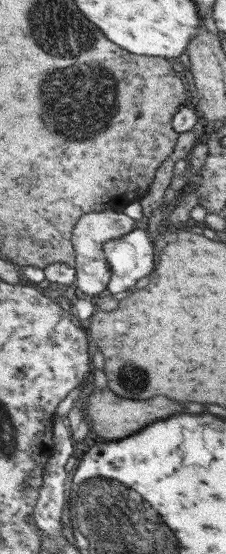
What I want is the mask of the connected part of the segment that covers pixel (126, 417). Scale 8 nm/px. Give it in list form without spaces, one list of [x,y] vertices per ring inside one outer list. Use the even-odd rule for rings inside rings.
[[[97,389],[89,396],[87,403],[87,421],[100,436],[105,436],[105,440],[124,439],[133,436],[139,430],[145,430],[148,426],[141,426],[141,424],[153,424],[157,420],[165,420],[169,416],[175,414],[183,414],[187,412],[187,406],[171,400],[167,396],[161,398],[153,398],[153,400],[129,400],[129,398],[121,398],[119,394],[115,394],[113,390]]]

